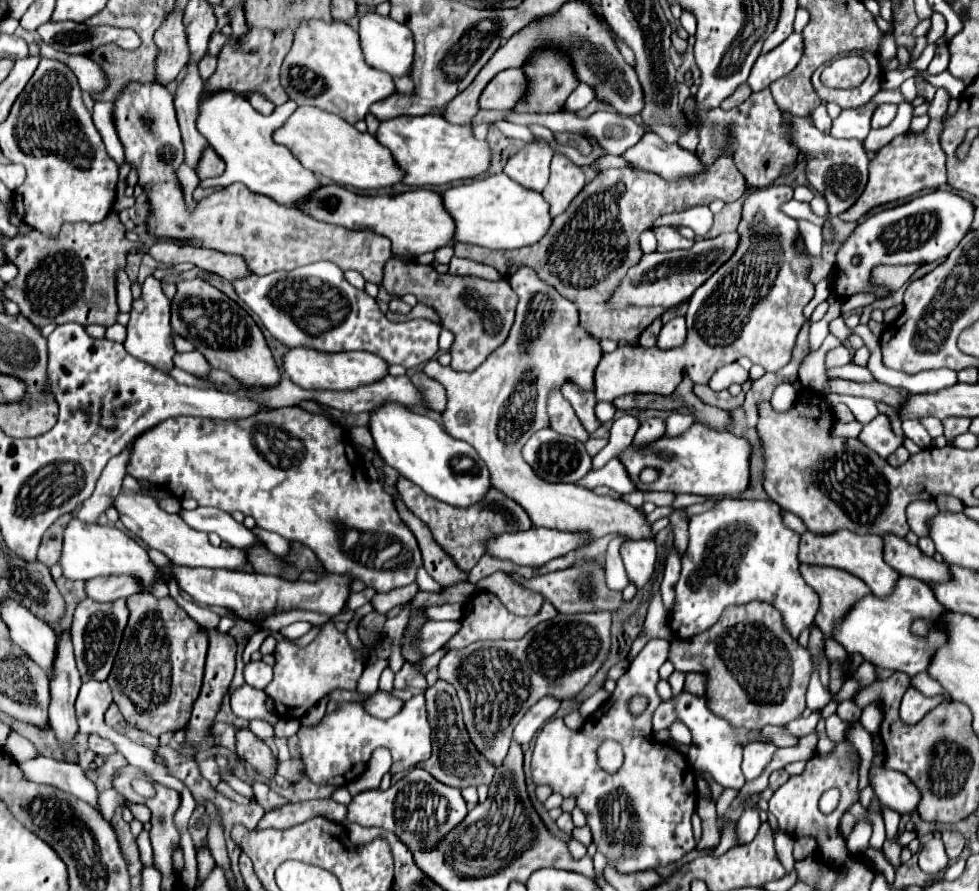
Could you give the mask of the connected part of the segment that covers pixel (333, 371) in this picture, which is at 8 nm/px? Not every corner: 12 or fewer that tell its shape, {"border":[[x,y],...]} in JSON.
{"border":[[291,348],[287,376],[303,390],[379,382],[389,364],[371,352]]}

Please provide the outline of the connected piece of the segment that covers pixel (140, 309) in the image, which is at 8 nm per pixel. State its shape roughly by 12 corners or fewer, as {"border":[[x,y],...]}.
{"border":[[147,276],[133,302],[125,350],[169,372],[171,302]]}

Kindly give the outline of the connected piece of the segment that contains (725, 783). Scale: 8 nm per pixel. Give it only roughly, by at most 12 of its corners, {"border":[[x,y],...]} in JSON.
{"border":[[683,690],[661,702],[653,730],[677,720],[691,730],[697,772],[741,790],[745,742],[711,712],[707,696]]}

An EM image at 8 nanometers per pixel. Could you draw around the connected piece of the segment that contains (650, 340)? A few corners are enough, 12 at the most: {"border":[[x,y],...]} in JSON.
{"border":[[661,320],[649,324],[639,336],[639,344],[645,348],[657,346],[661,332]]}

